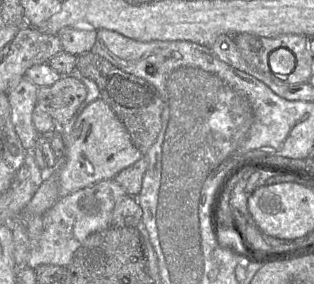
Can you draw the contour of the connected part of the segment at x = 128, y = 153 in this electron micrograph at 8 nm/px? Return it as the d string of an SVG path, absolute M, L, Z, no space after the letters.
M101 98L90 103L78 117L69 137L64 137L66 157L57 174L59 197L74 193L102 180L113 179L142 156L132 143L124 124Z

